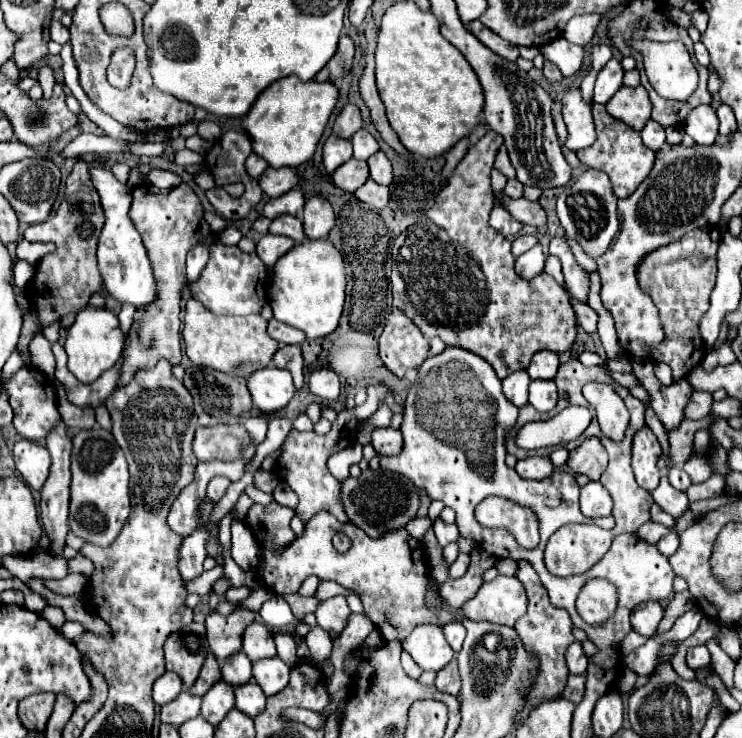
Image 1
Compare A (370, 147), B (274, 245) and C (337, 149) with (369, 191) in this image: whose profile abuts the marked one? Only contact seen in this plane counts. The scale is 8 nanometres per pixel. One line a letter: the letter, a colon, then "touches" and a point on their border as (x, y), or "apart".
A: apart
B: apart
C: apart

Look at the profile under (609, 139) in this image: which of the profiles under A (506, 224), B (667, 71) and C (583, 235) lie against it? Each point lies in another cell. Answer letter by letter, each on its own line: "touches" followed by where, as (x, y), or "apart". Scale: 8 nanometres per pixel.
A: apart
B: apart
C: touches (607, 176)

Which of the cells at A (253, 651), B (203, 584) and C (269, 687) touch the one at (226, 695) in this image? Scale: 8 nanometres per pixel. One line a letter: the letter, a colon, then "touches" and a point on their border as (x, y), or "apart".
A: apart
B: apart
C: apart

